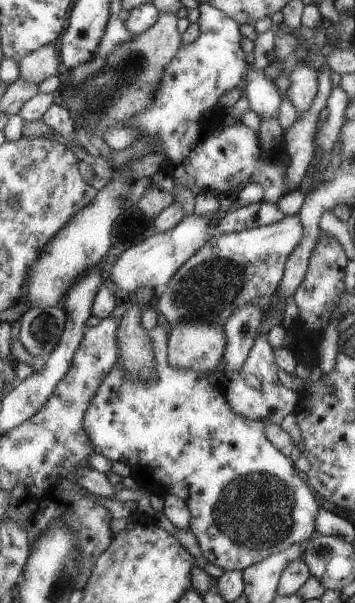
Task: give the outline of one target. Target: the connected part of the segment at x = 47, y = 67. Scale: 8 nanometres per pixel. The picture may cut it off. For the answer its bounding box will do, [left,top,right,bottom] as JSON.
[18,42,60,85]

